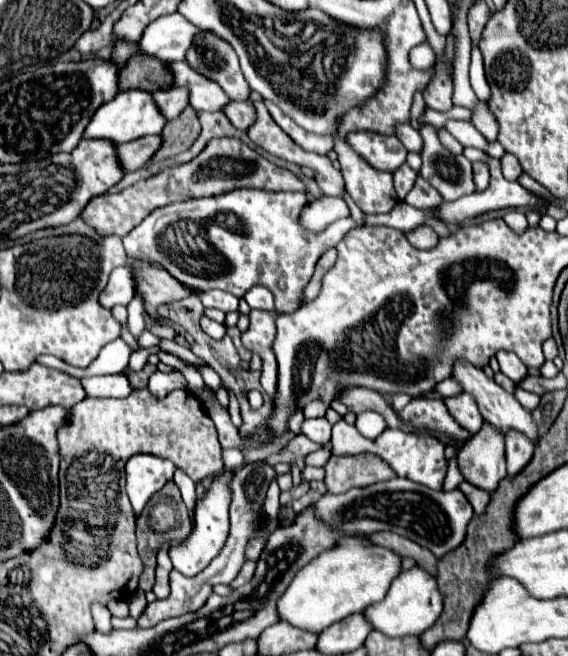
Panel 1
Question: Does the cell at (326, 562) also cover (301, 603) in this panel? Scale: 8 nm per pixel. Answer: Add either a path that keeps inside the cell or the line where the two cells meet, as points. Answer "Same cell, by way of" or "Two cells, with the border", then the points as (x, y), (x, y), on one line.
Same cell, by way of (314, 599)

